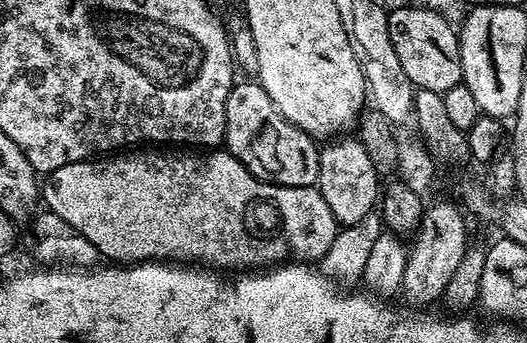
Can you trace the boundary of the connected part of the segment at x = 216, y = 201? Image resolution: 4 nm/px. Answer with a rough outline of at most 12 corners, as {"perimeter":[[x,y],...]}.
{"perimeter":[[231,152],[60,166],[45,207],[110,262],[318,262],[317,187]]}

